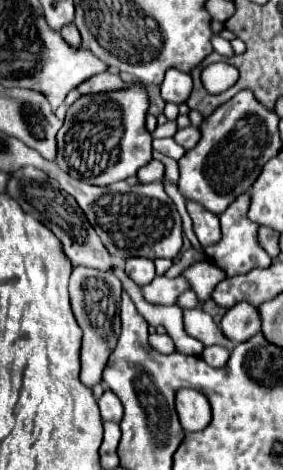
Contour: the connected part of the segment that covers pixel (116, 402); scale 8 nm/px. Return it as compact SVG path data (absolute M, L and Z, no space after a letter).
M105 390L103 396L97 400L97 404L99 404L99 410L101 410L101 418L103 420L121 422L123 406L121 406L121 400L111 390Z

